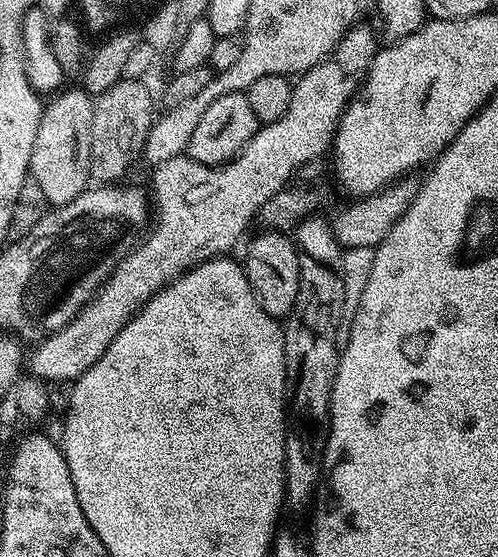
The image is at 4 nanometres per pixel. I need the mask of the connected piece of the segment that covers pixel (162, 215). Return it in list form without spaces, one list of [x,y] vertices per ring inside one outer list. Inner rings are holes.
[[[356,25],[345,33],[345,37],[331,50],[327,58],[313,65],[313,69],[304,71],[294,80],[289,97],[289,109],[277,117],[277,121],[265,123],[256,131],[255,136],[241,149],[241,153],[228,163],[210,167],[192,159],[184,153],[169,157],[169,161],[154,164],[155,195],[153,191],[153,222],[139,242],[120,259],[111,270],[111,276],[95,292],[95,296],[60,331],[54,331],[38,344],[35,352],[30,352],[30,374],[40,381],[51,385],[67,385],[80,379],[97,361],[101,353],[113,345],[113,337],[121,333],[126,323],[158,293],[162,287],[184,275],[190,267],[196,267],[207,259],[218,259],[231,253],[239,243],[239,238],[247,231],[247,226],[257,219],[262,207],[278,191],[282,191],[292,182],[299,166],[313,158],[326,156],[332,146],[339,118],[347,104],[360,90],[363,77],[375,59],[377,44],[375,35],[367,27]]]

